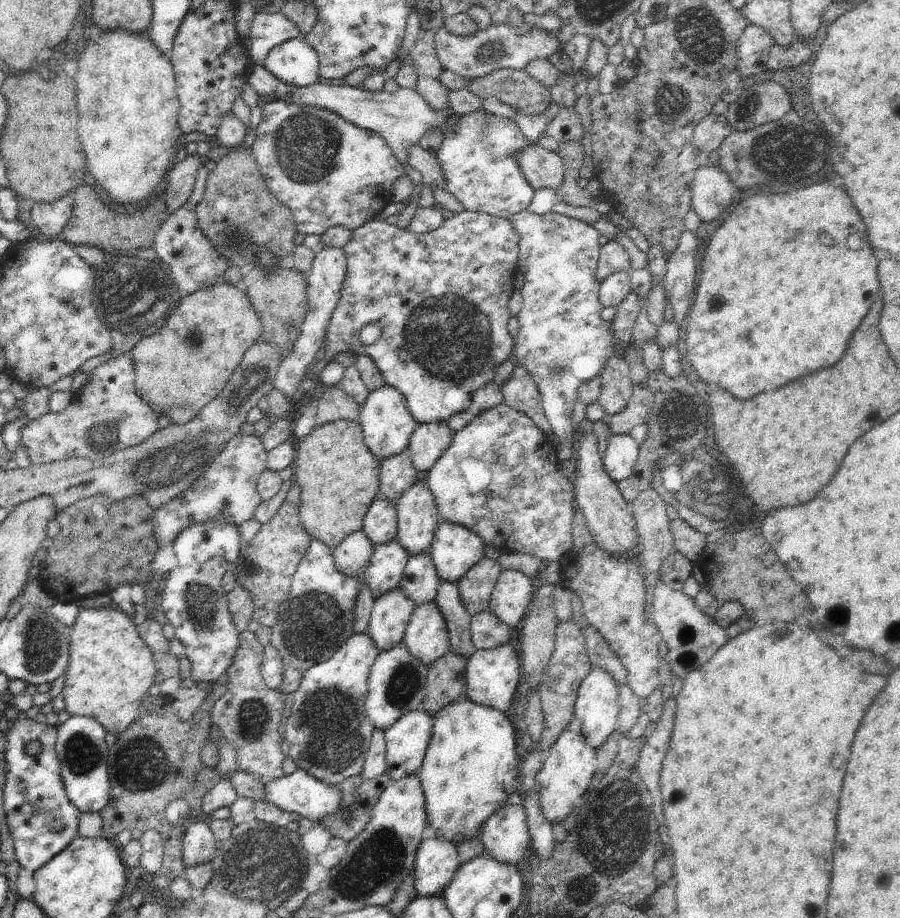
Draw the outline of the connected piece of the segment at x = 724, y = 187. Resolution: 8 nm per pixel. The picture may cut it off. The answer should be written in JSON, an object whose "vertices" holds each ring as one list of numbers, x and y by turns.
{"vertices":[[720,166,694,167,691,208,701,222,724,218,738,198,738,190,729,174]]}

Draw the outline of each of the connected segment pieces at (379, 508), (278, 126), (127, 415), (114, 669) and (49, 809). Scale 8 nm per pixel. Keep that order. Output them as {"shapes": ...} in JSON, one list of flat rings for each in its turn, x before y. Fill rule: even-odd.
{"shapes":[[[377,496,365,514,361,528,377,547,395,539,397,533,397,510,386,498]],[[272,101,266,103,262,108,262,121,256,127,256,139,253,143,252,154,255,163,259,168,260,174,263,176,266,186,270,192,277,198,280,204,286,206,292,211,293,217,296,219,298,232,302,234,319,234,322,236,329,228,343,226,348,230,355,231,368,221,372,221,375,215,384,210,391,203,392,185,394,181,404,175,403,163,396,158,392,147,376,132,360,128,352,124,349,120,342,118,339,114,331,110,319,109,316,107,301,107,286,101]],[[127,352,115,359,110,359,102,366,98,366,89,376,89,381,74,395,71,404,66,410,57,413,48,413,39,419,30,421,21,430,21,446,25,450,32,465,63,461,70,457,85,459,101,459,115,452,135,447,148,440,158,431,158,418,152,407,138,398,135,384,135,370,133,365,133,352]],[[110,606,102,609,84,609,81,608,77,614,74,624,71,626,71,632,69,633,69,661,67,664,66,678,64,681,64,687,62,689,62,696,64,699,65,709,68,714,82,715,83,717,96,719,110,734,118,735,122,734,124,730,128,728,138,718,139,708,142,704,143,698,148,693,148,688,154,683,154,677,156,668,154,667,155,658,152,651,145,645,142,637,139,635,137,626,133,623,132,618,126,613,118,610,113,610]],[[20,714,16,723,7,733,8,743,5,753,5,786,3,789,3,807,5,810,10,836,14,841,14,852,21,868,38,870,51,858,54,858,65,846,68,846,77,837,77,828,81,812,68,800,63,778,61,777,60,761,56,754,57,727,48,724,37,723,34,719,28,719],[30,740,40,740,41,753,29,756,24,751,24,744]]]}

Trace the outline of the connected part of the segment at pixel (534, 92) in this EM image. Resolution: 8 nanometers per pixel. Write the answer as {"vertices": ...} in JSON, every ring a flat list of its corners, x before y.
{"vertices":[[524,69,495,70,483,77,471,79,466,84,471,93,482,100,496,96,498,100,525,115,540,114,550,106,550,89]]}

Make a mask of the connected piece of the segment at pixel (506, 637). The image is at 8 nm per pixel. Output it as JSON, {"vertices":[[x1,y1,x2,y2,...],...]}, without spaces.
{"vertices":[[484,611,471,616,471,641,475,651,487,651,510,642,515,628,503,623,494,613]]}

